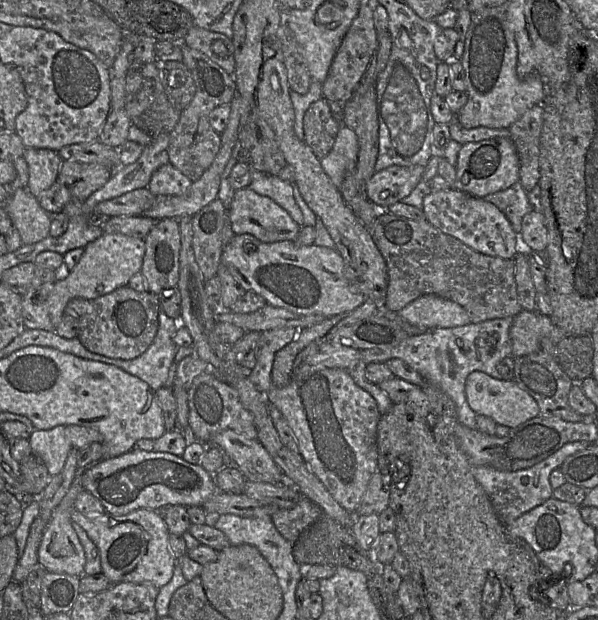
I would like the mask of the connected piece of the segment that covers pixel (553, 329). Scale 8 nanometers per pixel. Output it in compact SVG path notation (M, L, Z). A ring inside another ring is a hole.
M522 309L513 318L510 328L512 356L523 356L541 350L541 340L544 337L551 338L556 344L564 336L564 333L552 322L551 317L537 310Z

